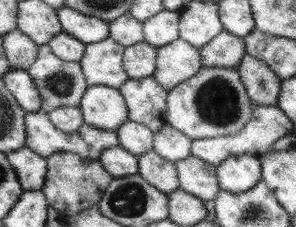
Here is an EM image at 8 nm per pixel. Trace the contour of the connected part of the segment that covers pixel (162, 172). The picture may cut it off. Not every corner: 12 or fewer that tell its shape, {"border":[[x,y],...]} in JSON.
{"border":[[154,149],[139,156],[138,173],[161,191],[180,188],[176,162]]}

